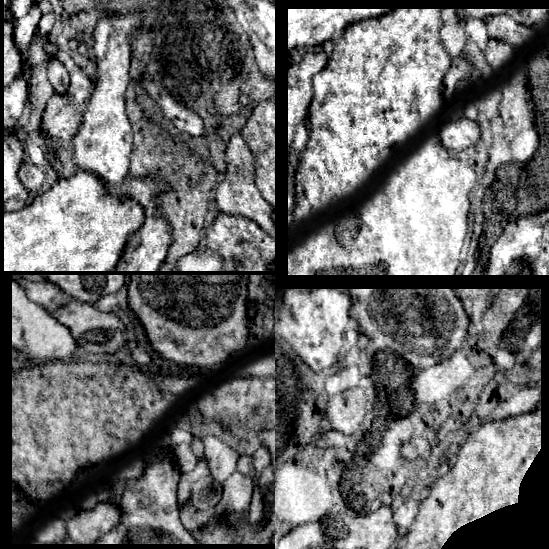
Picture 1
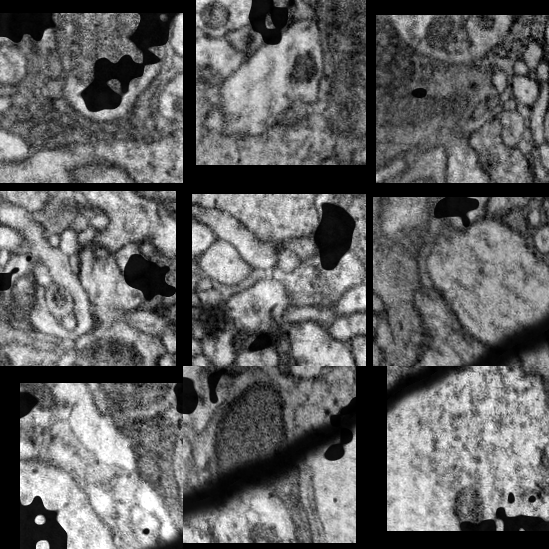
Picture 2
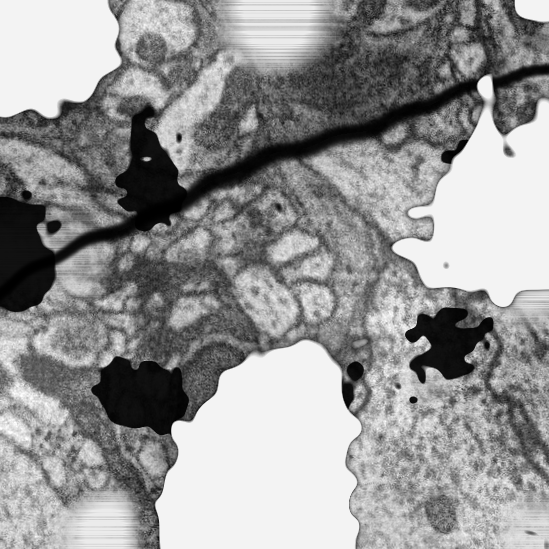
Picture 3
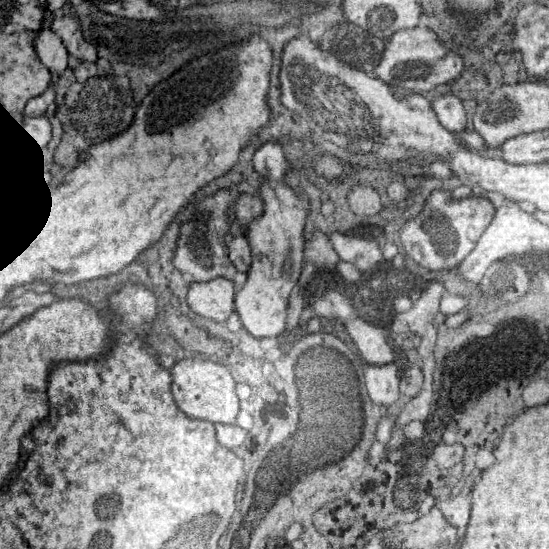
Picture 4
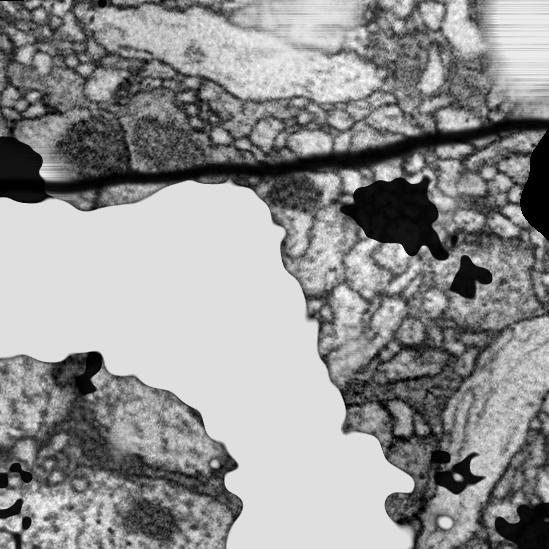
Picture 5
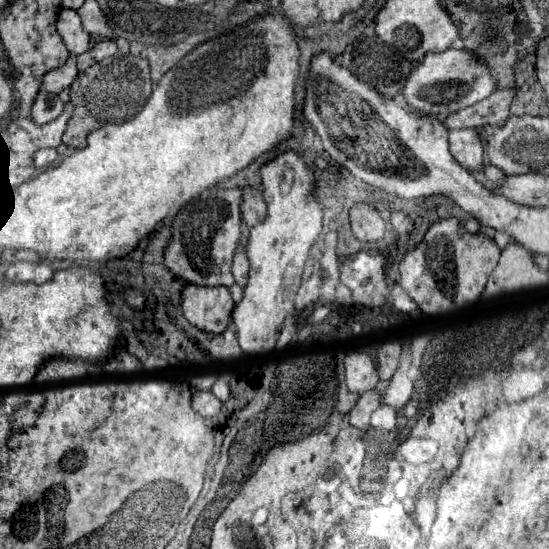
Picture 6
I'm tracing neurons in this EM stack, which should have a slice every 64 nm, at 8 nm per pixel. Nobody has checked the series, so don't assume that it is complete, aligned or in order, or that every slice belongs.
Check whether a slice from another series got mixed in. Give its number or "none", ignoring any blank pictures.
5

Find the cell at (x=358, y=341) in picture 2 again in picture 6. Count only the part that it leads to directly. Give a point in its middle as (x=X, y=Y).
(x=210, y=311)

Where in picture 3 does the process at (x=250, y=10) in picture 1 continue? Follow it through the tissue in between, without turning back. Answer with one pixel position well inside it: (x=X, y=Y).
(x=222, y=103)

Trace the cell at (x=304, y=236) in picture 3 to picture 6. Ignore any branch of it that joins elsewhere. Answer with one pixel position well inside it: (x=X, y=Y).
(x=239, y=263)

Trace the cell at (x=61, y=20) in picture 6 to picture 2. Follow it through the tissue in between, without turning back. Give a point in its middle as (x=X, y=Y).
(x=526, y=92)

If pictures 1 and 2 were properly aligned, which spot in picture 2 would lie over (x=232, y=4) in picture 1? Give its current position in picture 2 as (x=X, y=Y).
(x=341, y=22)

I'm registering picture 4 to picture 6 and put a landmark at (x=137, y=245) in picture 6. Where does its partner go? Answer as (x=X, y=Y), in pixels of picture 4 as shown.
(x=137, y=254)

